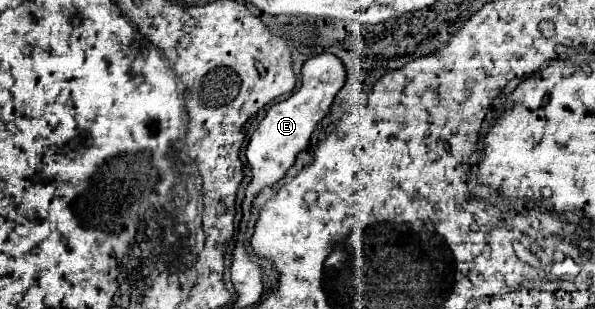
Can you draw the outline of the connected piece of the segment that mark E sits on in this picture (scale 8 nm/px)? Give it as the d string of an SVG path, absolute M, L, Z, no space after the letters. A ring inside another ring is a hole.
M318 54L304 62L302 86L298 88L298 92L294 92L290 98L274 104L268 110L266 118L252 134L252 140L246 148L246 156L252 164L252 182L246 190L246 198L242 204L242 208L248 208L244 214L250 212L252 200L260 194L260 190L270 184L276 184L286 174L286 170L294 164L296 154L308 146L316 124L330 112L332 100L342 86L344 86L344 66L334 54Z

